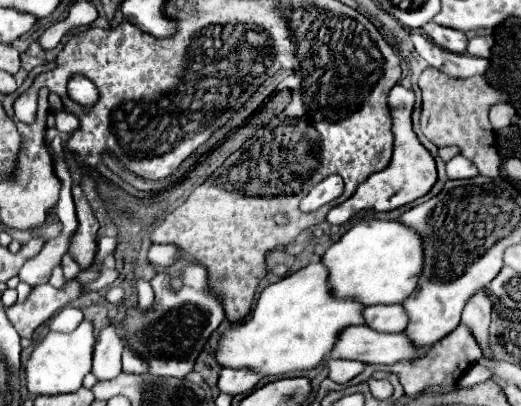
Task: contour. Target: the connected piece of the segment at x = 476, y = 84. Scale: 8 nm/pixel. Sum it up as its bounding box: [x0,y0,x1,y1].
[418,68,504,178]

